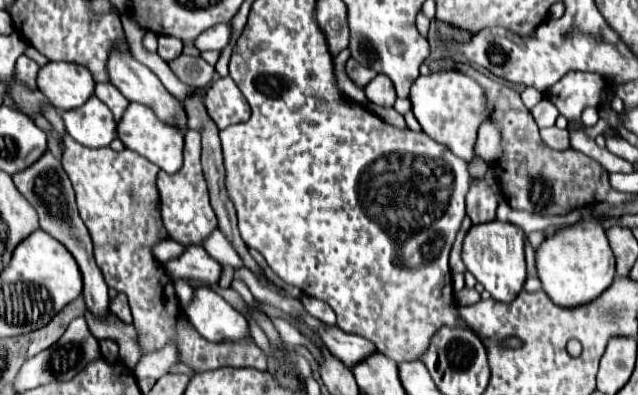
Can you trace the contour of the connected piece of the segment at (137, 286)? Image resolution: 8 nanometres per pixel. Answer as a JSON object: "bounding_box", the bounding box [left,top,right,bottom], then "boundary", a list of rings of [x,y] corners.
{"bounding_box":[63,134,267,372],"boundary":[[[69,134],[63,136],[63,144],[63,170],[73,184],[79,214],[91,232],[97,266],[101,268],[109,288],[127,294],[143,354],[159,350],[159,346],[165,346],[171,338],[175,338],[175,346],[179,346],[179,362],[193,368],[193,372],[207,372],[223,366],[251,366],[267,370],[267,356],[255,342],[247,342],[247,346],[239,346],[239,342],[207,342],[193,326],[183,326],[183,322],[179,322],[181,308],[173,280],[153,256],[153,246],[163,240],[159,238],[159,230],[167,234],[161,218],[155,218],[155,202],[159,202],[155,178],[159,168],[133,150],[93,150],[81,146]]]}

